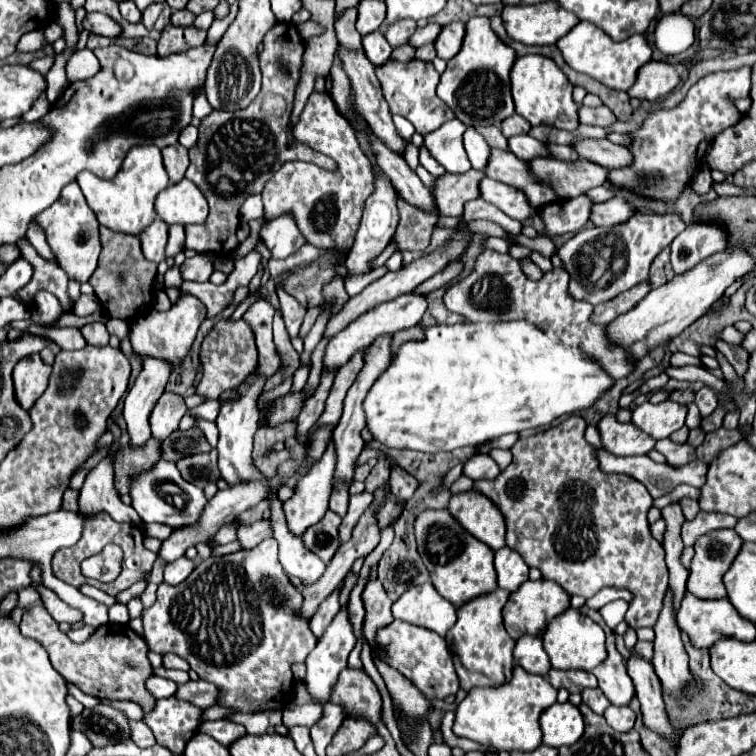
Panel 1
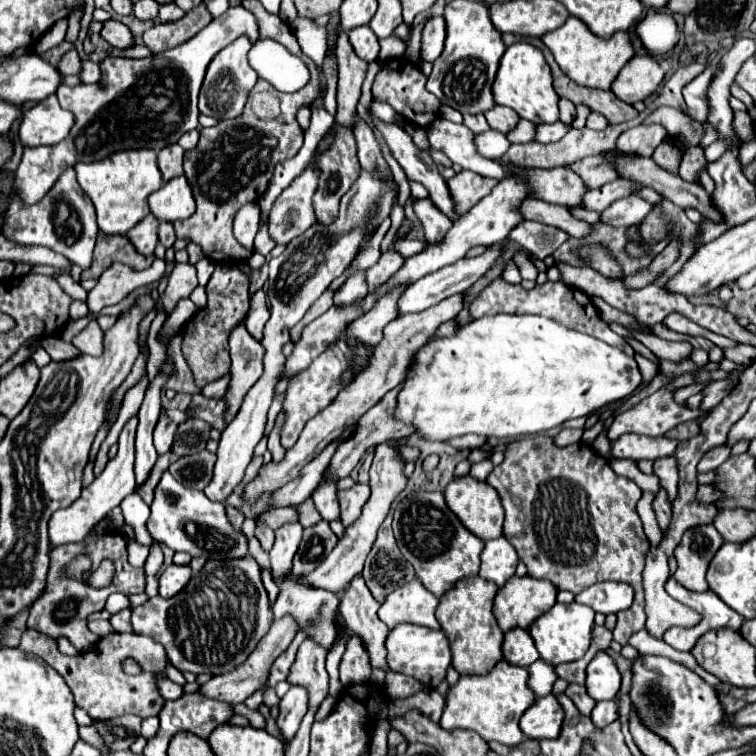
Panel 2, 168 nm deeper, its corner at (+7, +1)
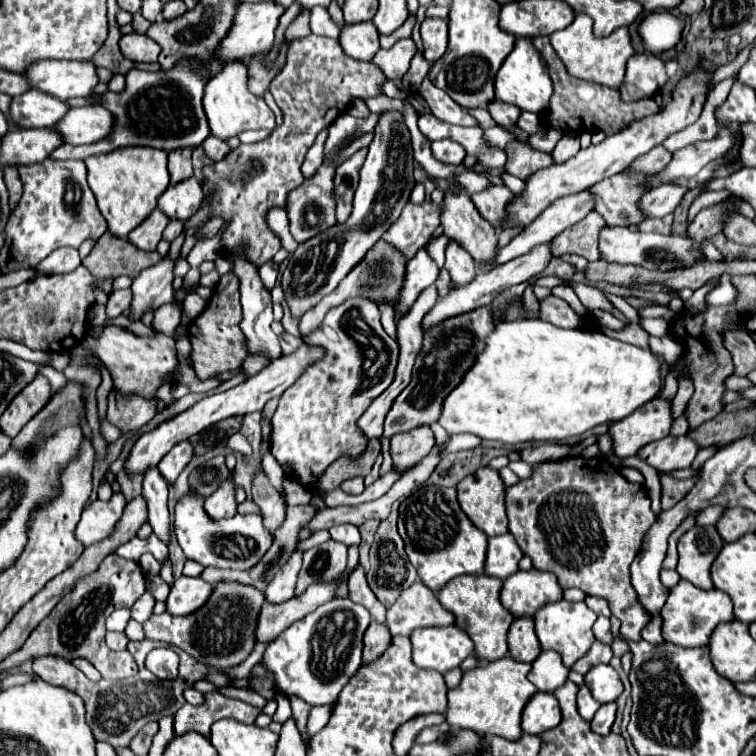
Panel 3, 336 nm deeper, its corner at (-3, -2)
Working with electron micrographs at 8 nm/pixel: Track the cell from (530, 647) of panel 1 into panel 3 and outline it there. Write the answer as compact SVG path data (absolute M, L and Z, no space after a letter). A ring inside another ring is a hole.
M516 618L508 630L508 656L518 662L534 662L540 652L532 618Z

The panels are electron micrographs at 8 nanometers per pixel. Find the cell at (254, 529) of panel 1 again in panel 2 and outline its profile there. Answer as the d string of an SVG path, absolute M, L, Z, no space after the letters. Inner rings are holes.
M292 507L270 509L270 511L266 511L264 515L258 517L260 523L264 523L264 525L268 525L268 527L272 527L272 529L278 529L278 527L284 525L286 521L296 521L296 519L298 519L298 515L296 515L296 511L294 511Z

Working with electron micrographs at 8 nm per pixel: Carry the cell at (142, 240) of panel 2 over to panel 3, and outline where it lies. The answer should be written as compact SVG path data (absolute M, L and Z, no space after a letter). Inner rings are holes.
M158 208L128 236L128 240L138 246L140 250L156 250L156 244L162 240L162 232L168 224L168 216L162 214Z

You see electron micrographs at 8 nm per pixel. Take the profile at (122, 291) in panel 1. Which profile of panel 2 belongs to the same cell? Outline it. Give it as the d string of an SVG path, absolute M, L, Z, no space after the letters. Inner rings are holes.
M100 231L96 249L94 249L92 267L82 271L82 279L98 279L116 261L126 263L128 267L132 267L136 271L142 271L152 265L154 257L140 255L124 235L108 235L108 233Z

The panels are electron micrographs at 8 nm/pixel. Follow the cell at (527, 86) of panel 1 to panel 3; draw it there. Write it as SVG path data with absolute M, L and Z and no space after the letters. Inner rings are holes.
M516 38L514 50L512 54L504 60L502 68L496 74L496 98L506 102L506 104L514 104L522 110L540 114L548 108L550 96L552 96L552 80L548 74L548 66L542 58L542 54L534 48L530 38Z

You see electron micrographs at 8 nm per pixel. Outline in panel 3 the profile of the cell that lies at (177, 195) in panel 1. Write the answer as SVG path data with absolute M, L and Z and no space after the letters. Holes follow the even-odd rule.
M192 176L186 178L186 182L178 182L174 186L168 186L164 194L158 198L158 208L168 216L176 220L188 220L194 216L202 204L202 186Z

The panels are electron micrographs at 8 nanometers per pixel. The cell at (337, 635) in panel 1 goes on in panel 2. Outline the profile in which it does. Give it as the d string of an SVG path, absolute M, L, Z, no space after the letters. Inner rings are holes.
M290 687L290 691L280 699L280 715L276 719L282 735L292 739L300 727L304 711L308 711L308 691L304 687Z

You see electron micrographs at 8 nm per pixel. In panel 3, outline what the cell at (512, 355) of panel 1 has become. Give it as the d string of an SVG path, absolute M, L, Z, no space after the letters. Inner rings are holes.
M502 320L502 322L498 322L498 326L490 334L490 338L486 340L484 352L478 356L474 366L464 374L464 380L460 382L460 386L456 386L448 394L448 398L444 400L440 424L448 430L448 434L470 432L470 434L480 436L482 440L498 440L498 442L504 442L504 444L520 444L520 442L534 442L534 440L538 440L538 442L560 442L560 440L584 434L586 430L590 430L598 424L608 424L608 422L622 420L624 416L632 414L634 410L638 410L646 402L654 400L660 394L660 390L662 390L660 362L652 354L650 348L638 348L638 346L632 346L632 344L624 344L620 340L612 340L612 338L608 338L600 332L592 332L592 330L558 328L558 326L554 326L550 322L542 322L542 320L514 320L514 322Z

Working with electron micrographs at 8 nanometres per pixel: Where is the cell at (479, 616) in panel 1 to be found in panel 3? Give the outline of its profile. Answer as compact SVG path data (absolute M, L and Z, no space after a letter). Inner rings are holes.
M480 574L480 576L456 578L454 582L448 582L436 594L440 604L454 614L458 628L466 630L468 636L472 638L472 642L476 646L476 656L486 662L506 656L506 652L508 652L506 632L508 632L510 624L514 622L514 616L500 604L500 588L502 588L500 578L490 578L486 574Z

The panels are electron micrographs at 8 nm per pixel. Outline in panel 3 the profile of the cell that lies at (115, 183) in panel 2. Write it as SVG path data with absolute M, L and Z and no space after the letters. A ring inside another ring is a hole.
M118 148L110 154L90 156L84 160L88 168L88 184L96 196L98 210L108 222L108 230L126 238L156 208L158 196L168 188L170 174L166 168L166 152L158 148Z

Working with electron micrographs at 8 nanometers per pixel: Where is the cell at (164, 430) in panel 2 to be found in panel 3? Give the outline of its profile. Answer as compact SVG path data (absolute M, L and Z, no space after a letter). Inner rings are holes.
M186 440L186 442L180 442L178 446L174 446L164 458L162 462L158 464L158 470L162 474L162 478L172 486L176 482L176 478L180 476L180 472L190 464L194 456L194 448L192 444Z

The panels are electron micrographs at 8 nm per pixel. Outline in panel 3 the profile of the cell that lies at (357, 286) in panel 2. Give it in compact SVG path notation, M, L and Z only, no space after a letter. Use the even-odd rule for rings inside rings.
M350 298L330 310L320 328L306 334L304 342L322 348L324 358L310 364L282 394L272 418L270 452L280 466L290 468L292 480L310 490L340 456L356 460L366 450L368 438L356 422L370 402L392 384L398 344L384 332L378 306L368 298Z

